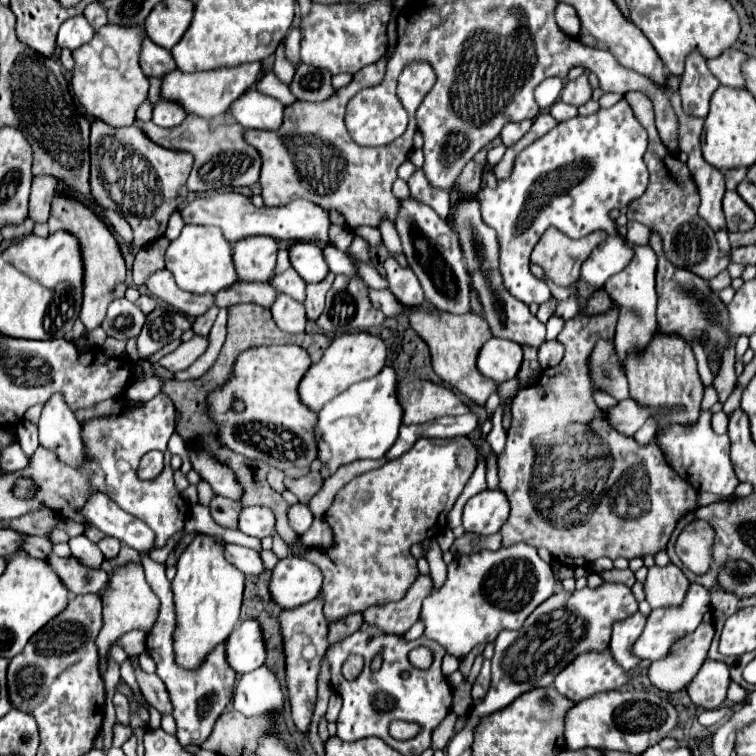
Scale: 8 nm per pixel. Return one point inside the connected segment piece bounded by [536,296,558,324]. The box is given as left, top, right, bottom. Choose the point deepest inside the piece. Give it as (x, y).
(545, 311)

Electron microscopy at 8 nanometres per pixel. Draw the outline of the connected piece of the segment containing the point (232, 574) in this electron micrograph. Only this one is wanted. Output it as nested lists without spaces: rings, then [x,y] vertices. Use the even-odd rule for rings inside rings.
[[[196,534],[194,540],[184,548],[184,552],[178,558],[178,572],[172,580],[172,590],[174,590],[174,602],[176,602],[176,618],[178,626],[174,632],[174,644],[176,644],[176,662],[184,668],[198,668],[204,656],[220,642],[224,642],[234,626],[238,624],[240,616],[240,604],[242,604],[242,594],[244,594],[244,572],[240,572],[236,566],[232,566],[224,558],[224,540],[218,536],[210,534]]]

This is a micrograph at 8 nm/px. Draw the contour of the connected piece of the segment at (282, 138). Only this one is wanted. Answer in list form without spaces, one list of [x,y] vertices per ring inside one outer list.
[[[392,50],[386,52],[378,62],[364,66],[354,74],[350,86],[338,90],[338,94],[328,102],[300,102],[296,100],[292,106],[284,110],[284,124],[276,132],[256,132],[246,130],[244,138],[252,144],[262,156],[262,198],[264,206],[284,206],[292,200],[304,198],[318,204],[324,210],[338,210],[346,218],[346,226],[378,226],[382,218],[392,220],[392,212],[396,212],[398,200],[392,194],[392,184],[396,180],[396,170],[402,162],[408,160],[412,150],[412,136],[416,132],[414,112],[430,86],[436,82],[434,68],[426,62],[408,64],[398,77],[398,96],[408,100],[410,124],[406,132],[396,138],[388,146],[366,148],[358,146],[344,124],[344,110],[354,92],[362,88],[378,86],[384,80],[386,62]]]

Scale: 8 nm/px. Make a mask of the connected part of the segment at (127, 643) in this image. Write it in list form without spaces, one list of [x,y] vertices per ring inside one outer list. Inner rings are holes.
[[[132,630],[128,634],[124,634],[122,638],[118,638],[114,644],[118,644],[126,654],[142,654],[144,648],[144,640],[146,640],[146,632],[142,630]]]

